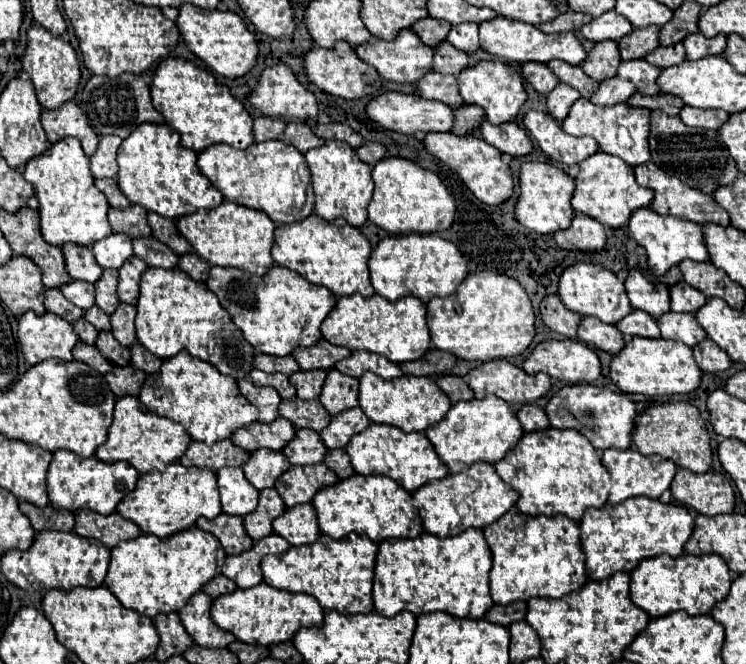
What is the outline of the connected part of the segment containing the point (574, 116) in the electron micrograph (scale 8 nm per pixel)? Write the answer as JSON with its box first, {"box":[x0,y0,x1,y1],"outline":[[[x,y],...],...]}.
{"box":[562,97,650,167],"outline":[[[580,97],[572,109],[566,121],[562,123],[564,131],[570,135],[590,135],[600,143],[600,149],[604,153],[616,155],[624,159],[628,165],[636,167],[650,159],[650,147],[648,147],[648,135],[650,135],[650,111],[640,107],[630,107],[626,103],[614,105],[614,107],[600,107],[594,105],[590,99]]]}

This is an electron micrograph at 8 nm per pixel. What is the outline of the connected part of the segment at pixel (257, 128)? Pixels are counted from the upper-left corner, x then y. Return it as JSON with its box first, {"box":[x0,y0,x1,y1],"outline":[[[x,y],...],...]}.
{"box":[254,117,286,141],"outline":[[[258,117],[254,121],[254,139],[260,141],[270,141],[282,137],[286,129],[286,121],[282,119],[272,119],[272,117]]]}

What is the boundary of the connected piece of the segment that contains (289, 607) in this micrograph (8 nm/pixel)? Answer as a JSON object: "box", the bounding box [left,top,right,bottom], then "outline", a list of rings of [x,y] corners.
{"box":[212,583,324,645],"outline":[[[260,583],[250,589],[236,589],[214,599],[212,619],[220,629],[226,629],[236,635],[236,639],[254,645],[278,645],[290,641],[294,633],[302,627],[322,627],[324,609],[310,595],[296,595],[278,591],[266,583]]]}

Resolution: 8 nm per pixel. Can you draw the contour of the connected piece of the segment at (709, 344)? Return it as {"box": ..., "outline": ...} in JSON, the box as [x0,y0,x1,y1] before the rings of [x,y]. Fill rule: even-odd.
{"box":[694,339,730,373],"outline":[[[704,339],[702,343],[698,343],[694,347],[694,359],[700,365],[702,371],[706,373],[718,373],[718,371],[726,371],[730,367],[730,357],[710,339]]]}

